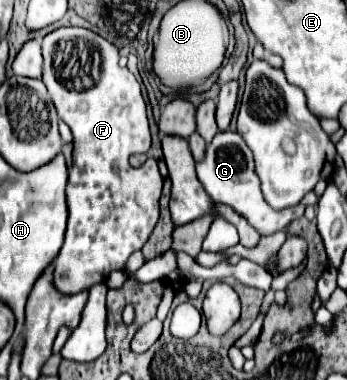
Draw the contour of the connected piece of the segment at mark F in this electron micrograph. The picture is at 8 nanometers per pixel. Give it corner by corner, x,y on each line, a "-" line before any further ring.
88,29
82,30
82,32
72,30
72,34
74,34
74,40
81,38
81,40
98,42
96,46
98,46
100,58
102,58
102,68
100,68
102,72
100,72
100,82
96,82
96,86
92,86
84,92
68,90
58,82
58,78
54,74
52,56
48,56
44,60
44,50
42,50
42,80
52,96
58,116
70,126
70,130
74,134
72,168
70,168
68,190
66,190
68,212
70,212
68,230
66,230
66,242
54,262
54,282
56,282
58,290
62,290
66,294
76,294
84,288
98,284
98,282
106,282
108,274
112,270
124,270
128,256
146,244
146,240
150,238
150,234
158,222
158,216
160,216
158,200
160,200
160,192
162,192
162,176
160,176
156,164
154,164
154,168
148,166
152,162
146,162
142,168
132,168
128,162
128,158
132,154
144,154
150,148
150,126
148,126
148,118
146,118
146,102
142,98
142,90
140,90
138,80
134,78
134,74
128,68
122,68
118,64
120,56
118,56
118,48
114,44
110,44
108,40
104,40
102,36
98,36

